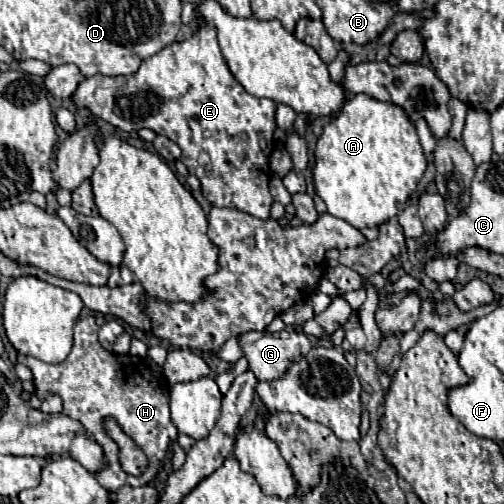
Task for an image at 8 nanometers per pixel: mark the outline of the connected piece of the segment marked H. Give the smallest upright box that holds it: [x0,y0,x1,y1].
[20,317,178,491]

